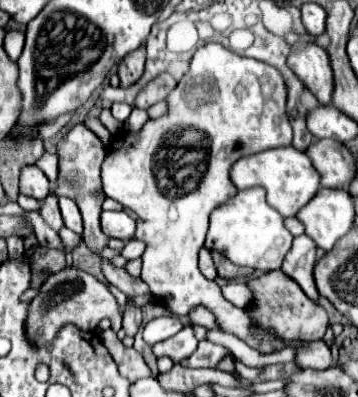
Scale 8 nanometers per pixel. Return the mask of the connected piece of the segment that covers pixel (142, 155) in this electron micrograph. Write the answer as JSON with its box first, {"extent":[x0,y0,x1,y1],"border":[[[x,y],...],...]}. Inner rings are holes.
{"extent":[101,42,303,354],"border":[[[209,42],[195,52],[189,72],[179,80],[177,88],[167,96],[167,102],[169,102],[167,116],[149,120],[137,134],[119,132],[113,136],[111,150],[101,170],[105,196],[121,202],[125,208],[133,210],[139,216],[135,238],[147,242],[147,248],[141,256],[143,258],[141,280],[149,286],[151,294],[157,296],[157,300],[177,316],[187,316],[189,310],[197,304],[207,306],[215,314],[217,324],[221,326],[223,332],[235,334],[261,354],[277,352],[283,346],[303,346],[303,342],[285,344],[271,332],[255,330],[249,316],[245,316],[241,308],[227,302],[221,296],[217,282],[207,280],[197,266],[197,252],[201,250],[209,228],[209,214],[237,194],[237,188],[229,178],[231,166],[243,156],[257,154],[269,148],[289,146],[293,140],[293,130],[287,118],[287,88],[281,72],[265,62],[233,54],[221,44]]]}

